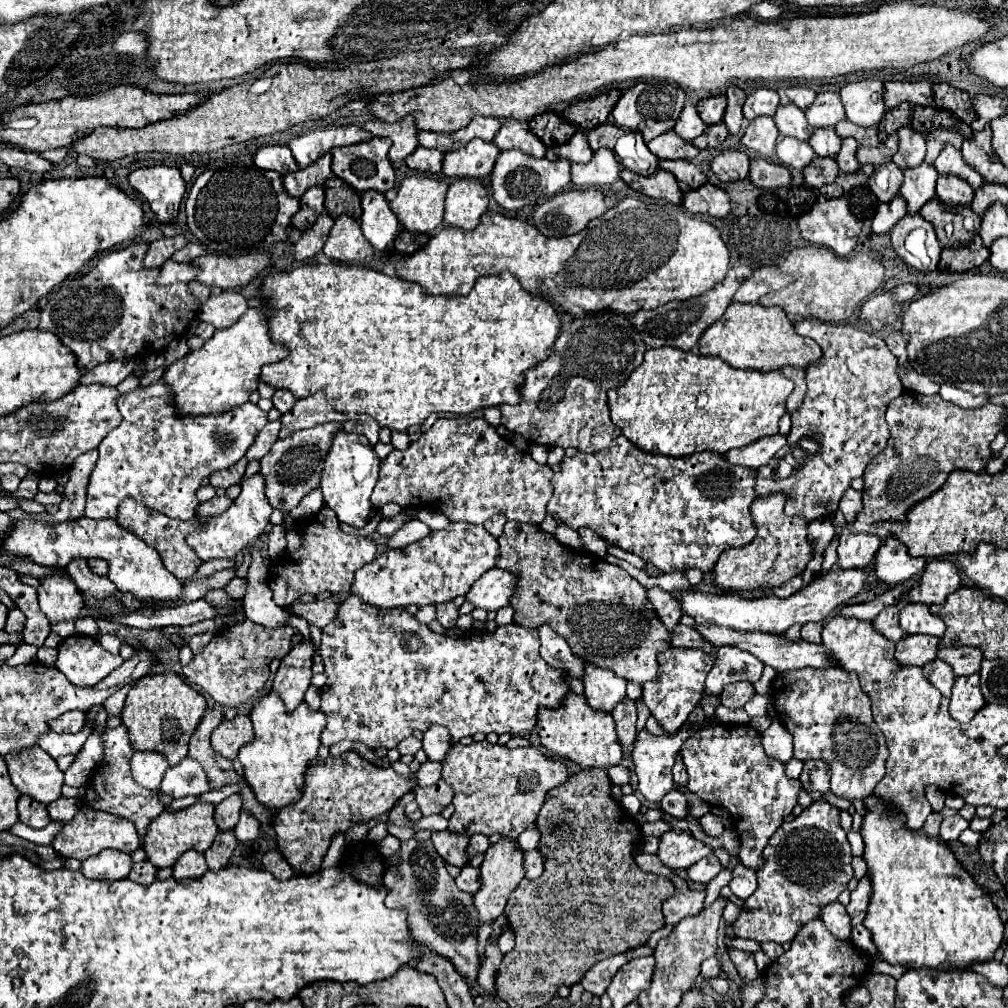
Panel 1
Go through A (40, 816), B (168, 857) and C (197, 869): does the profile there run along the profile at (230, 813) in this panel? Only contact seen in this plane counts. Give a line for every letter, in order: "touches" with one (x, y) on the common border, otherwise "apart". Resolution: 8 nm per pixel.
A: apart
B: touches (215, 820)
C: apart

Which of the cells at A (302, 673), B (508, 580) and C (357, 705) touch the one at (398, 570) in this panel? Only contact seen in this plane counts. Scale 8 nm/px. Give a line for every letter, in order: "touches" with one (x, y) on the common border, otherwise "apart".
A: apart
B: touches (478, 578)
C: touches (374, 605)

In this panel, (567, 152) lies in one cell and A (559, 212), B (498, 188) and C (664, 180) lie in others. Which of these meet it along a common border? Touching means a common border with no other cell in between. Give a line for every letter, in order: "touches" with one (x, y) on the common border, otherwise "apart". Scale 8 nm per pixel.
A: apart
B: touches (566, 160)
C: apart

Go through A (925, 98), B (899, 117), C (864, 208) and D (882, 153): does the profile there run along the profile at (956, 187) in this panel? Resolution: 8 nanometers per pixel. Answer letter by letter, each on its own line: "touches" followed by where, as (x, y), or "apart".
A: apart
B: apart
C: apart
D: apart

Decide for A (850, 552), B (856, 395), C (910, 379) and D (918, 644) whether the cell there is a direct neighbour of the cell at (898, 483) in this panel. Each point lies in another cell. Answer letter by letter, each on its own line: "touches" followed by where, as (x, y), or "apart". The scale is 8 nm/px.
A: touches (852, 531)
B: touches (888, 431)
C: touches (920, 394)
D: apart

